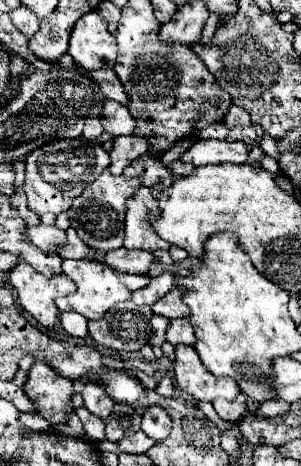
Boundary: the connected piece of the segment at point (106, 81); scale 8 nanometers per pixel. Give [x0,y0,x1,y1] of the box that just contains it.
[87,70,129,106]

